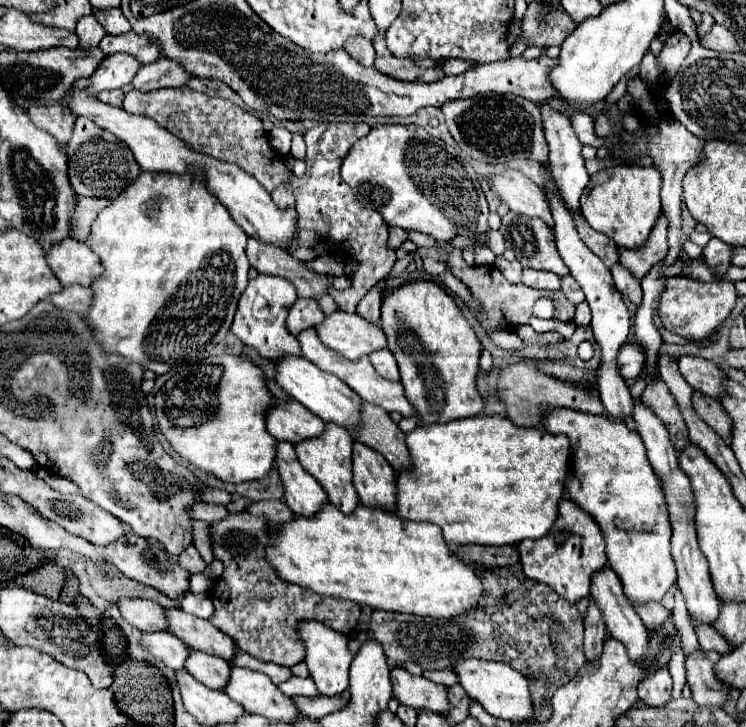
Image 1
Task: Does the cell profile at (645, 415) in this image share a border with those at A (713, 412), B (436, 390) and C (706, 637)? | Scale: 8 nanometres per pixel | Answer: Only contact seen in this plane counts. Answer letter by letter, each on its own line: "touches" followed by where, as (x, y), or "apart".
A: apart
B: apart
C: touches (704, 623)

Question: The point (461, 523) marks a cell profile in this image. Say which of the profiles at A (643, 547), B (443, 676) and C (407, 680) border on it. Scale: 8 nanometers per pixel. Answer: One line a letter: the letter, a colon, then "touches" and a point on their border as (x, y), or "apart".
A: touches (569, 452)
B: apart
C: apart

